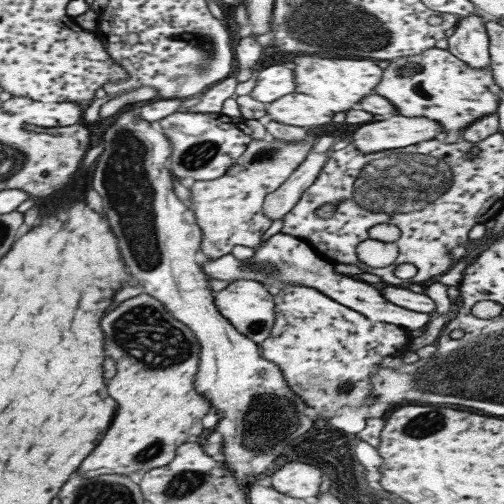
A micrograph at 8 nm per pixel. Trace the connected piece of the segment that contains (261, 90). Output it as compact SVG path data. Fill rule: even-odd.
M283 64L269 65L261 69L255 77L255 85L249 96L257 102L267 104L287 93L293 92L295 76L293 70Z

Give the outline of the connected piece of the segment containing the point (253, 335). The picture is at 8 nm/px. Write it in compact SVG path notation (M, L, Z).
M247 279L231 281L225 288L215 292L213 304L221 316L229 320L229 324L237 329L242 336L248 337L255 345L259 345L269 337L270 329L275 320L275 302L266 286L260 282Z

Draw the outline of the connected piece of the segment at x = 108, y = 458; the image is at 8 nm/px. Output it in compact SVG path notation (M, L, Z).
M143 292L116 304L115 310L105 314L99 324L105 336L105 356L109 356L117 366L113 376L115 380L111 378L107 382L107 394L115 400L117 410L101 442L79 464L77 474L83 478L113 473L128 477L131 472L145 472L169 464L179 444L187 442L189 436L201 434L201 417L210 409L209 401L193 389L198 366L198 343L189 328L175 320L161 302Z

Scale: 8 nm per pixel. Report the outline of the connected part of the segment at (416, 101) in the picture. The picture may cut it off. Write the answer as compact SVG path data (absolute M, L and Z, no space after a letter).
M434 46L416 55L388 61L389 65L381 71L379 85L373 87L373 92L377 96L383 96L389 104L393 104L395 115L429 118L428 120L438 125L438 131L443 135L464 130L467 126L473 125L473 122L479 121L479 118L496 112L497 92L500 88L495 84L488 65L471 67L452 55L447 49L439 49Z

